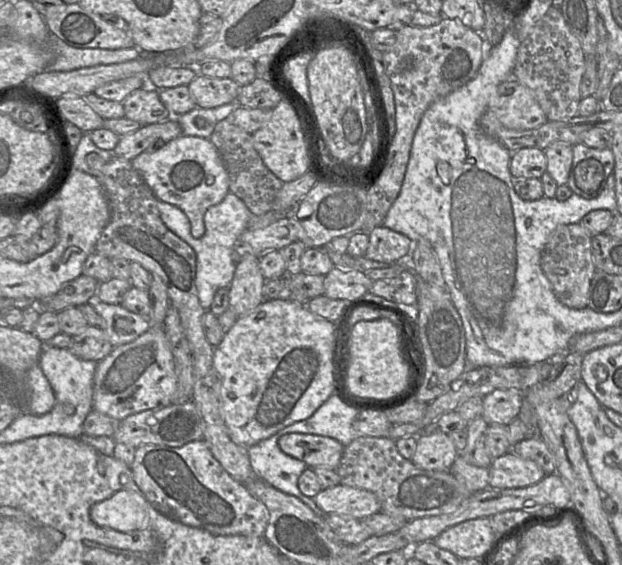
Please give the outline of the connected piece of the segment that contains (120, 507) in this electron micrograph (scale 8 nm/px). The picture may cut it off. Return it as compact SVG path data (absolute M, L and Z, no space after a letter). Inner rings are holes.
M120 491L94 504L90 518L98 526L120 532L132 532L145 522L147 500L142 493Z

